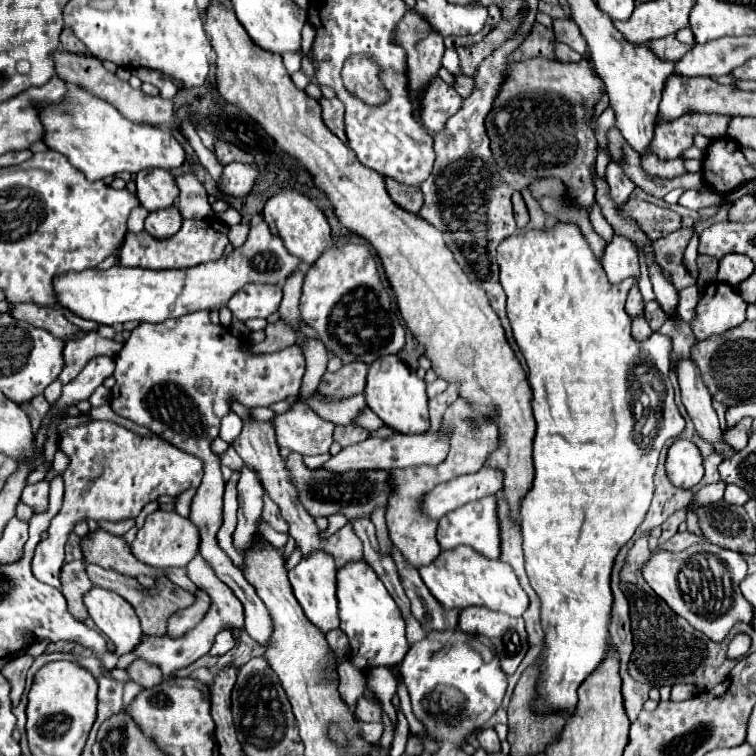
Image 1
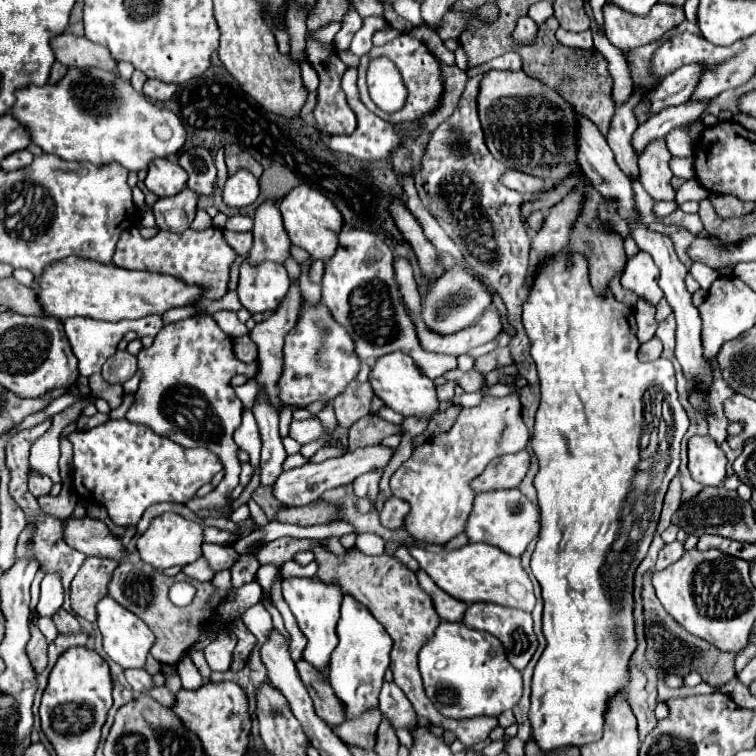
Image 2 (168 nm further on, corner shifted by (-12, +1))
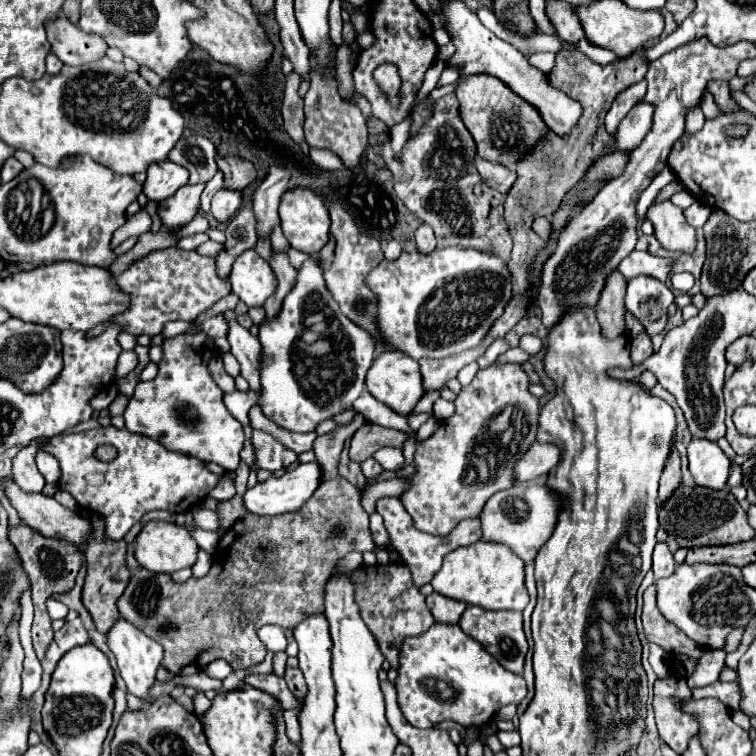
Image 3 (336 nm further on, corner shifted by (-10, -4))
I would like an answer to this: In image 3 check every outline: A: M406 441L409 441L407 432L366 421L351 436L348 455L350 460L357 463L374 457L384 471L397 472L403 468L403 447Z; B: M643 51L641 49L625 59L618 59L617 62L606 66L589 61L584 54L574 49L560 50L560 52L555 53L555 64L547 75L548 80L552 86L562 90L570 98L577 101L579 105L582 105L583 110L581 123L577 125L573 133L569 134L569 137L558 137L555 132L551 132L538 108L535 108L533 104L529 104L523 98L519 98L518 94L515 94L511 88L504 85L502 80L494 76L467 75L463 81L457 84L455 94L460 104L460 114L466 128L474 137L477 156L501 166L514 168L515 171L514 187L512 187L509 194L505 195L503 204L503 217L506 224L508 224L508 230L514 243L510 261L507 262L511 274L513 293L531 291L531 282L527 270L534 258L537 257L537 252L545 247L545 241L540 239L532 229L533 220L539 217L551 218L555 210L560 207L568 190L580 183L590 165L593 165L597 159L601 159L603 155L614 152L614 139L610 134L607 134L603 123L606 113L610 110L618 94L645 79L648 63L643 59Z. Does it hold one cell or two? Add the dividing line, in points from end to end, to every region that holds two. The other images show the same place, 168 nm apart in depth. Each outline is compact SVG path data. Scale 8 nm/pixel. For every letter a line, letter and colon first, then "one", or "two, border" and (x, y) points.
A: two, border (402, 449), (383, 445), (373, 456)
B: two, border (549, 130), (544, 139), (529, 154), (519, 160), (514, 167)

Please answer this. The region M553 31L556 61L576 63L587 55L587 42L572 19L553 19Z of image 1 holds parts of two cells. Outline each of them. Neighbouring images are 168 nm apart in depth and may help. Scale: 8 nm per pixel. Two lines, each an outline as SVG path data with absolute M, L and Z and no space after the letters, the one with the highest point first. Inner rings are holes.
M553 19L553 31L555 40L568 45L571 50L583 57L587 55L587 42L572 19Z
M553 39L553 46L556 61L576 63L579 60L583 59L583 56L581 54L574 52L568 47L568 45L558 42L558 40Z

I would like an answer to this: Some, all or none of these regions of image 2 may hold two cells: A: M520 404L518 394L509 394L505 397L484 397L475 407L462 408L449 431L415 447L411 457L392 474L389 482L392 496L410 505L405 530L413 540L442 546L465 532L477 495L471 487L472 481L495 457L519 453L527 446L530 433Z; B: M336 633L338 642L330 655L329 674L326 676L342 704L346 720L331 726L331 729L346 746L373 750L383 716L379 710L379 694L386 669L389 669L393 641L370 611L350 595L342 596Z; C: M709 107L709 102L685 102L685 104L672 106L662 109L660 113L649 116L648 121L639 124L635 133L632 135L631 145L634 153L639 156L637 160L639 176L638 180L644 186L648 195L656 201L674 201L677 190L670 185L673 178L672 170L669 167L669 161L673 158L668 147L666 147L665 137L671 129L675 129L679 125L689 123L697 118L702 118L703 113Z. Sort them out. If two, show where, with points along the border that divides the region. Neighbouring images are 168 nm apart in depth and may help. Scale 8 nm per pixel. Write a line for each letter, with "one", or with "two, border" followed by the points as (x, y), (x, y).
A: one
B: two, border (378, 708), (367, 710), (357, 718), (346, 720)
C: two, border (664, 139), (652, 140), (639, 155)

